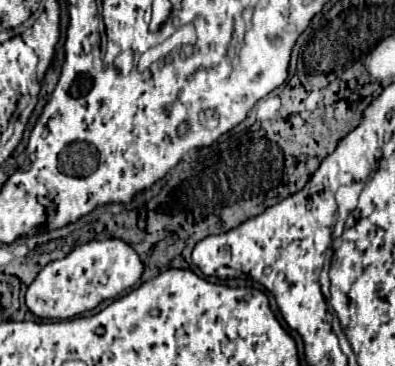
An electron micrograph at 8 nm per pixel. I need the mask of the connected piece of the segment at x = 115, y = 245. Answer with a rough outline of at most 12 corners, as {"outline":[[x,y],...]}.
{"outline":[[94,240],[28,286],[38,318],[68,320],[144,272],[124,240]]}

